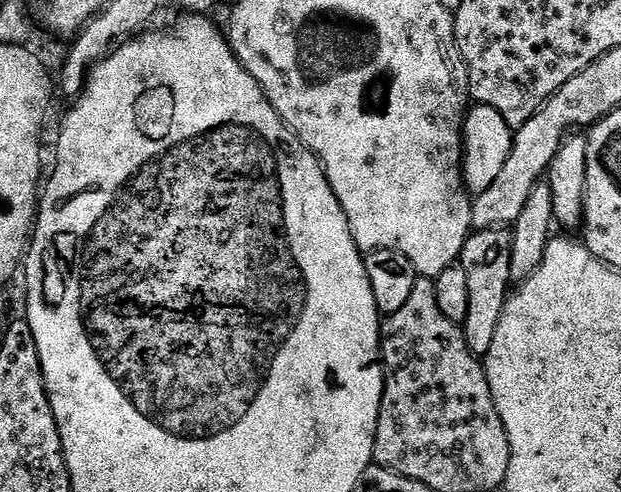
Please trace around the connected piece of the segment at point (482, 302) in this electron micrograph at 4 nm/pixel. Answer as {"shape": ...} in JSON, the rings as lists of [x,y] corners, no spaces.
{"shape":[[[509,228],[480,229],[471,232],[470,238],[464,243],[460,263],[464,267],[464,275],[468,275],[468,319],[462,327],[468,347],[480,359],[485,358],[492,347],[492,339],[496,336],[496,327],[500,323],[500,315],[506,306],[506,299],[512,292],[510,272],[512,271],[512,232]]]}

